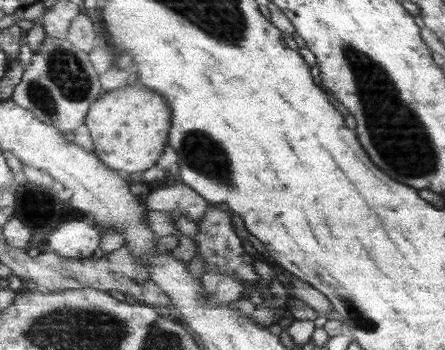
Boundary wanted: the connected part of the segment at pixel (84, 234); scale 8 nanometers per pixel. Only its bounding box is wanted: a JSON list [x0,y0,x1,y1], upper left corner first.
[49,220,101,259]

